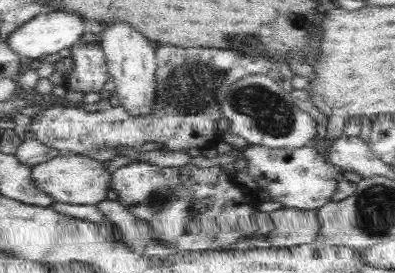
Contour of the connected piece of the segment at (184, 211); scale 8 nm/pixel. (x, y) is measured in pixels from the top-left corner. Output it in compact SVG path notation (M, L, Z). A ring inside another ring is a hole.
M144 161L133 162L120 167L118 170L111 174L110 187L114 188L114 191L116 191L116 195L118 195L117 200L137 219L144 220L147 223L152 223L154 227L162 227L162 231L160 231L160 233L164 233L164 235L170 235L170 237L164 237L164 239L162 239L162 243L164 243L164 241L168 241L168 243L166 243L167 245L176 245L176 243L178 243L182 237L186 237L186 239L190 241L190 235L194 235L194 237L198 237L199 250L208 251L214 249L227 249L228 246L231 247L232 243L236 243L238 239L241 240L244 237L251 237L253 231L256 229L256 224L252 220L252 215L257 212L256 206L260 203L261 200L259 193L249 192L242 189L241 186L238 186L236 183L233 175L228 176L228 174L222 172L218 166L200 168L194 166L193 164L186 164L180 167L162 167L159 165L152 165Z

